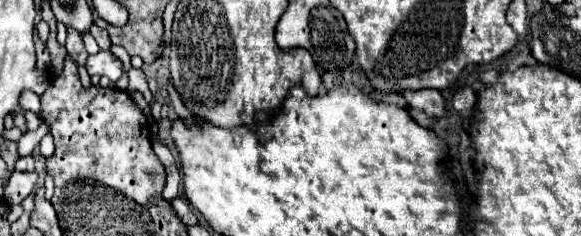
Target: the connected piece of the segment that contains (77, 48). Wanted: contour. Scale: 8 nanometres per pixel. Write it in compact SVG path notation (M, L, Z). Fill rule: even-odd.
M67 27L67 43L65 43L65 45L67 45L71 57L73 57L77 63L85 63L85 61L87 61L87 49L85 49L83 39L81 39L81 35L79 35L77 29Z

